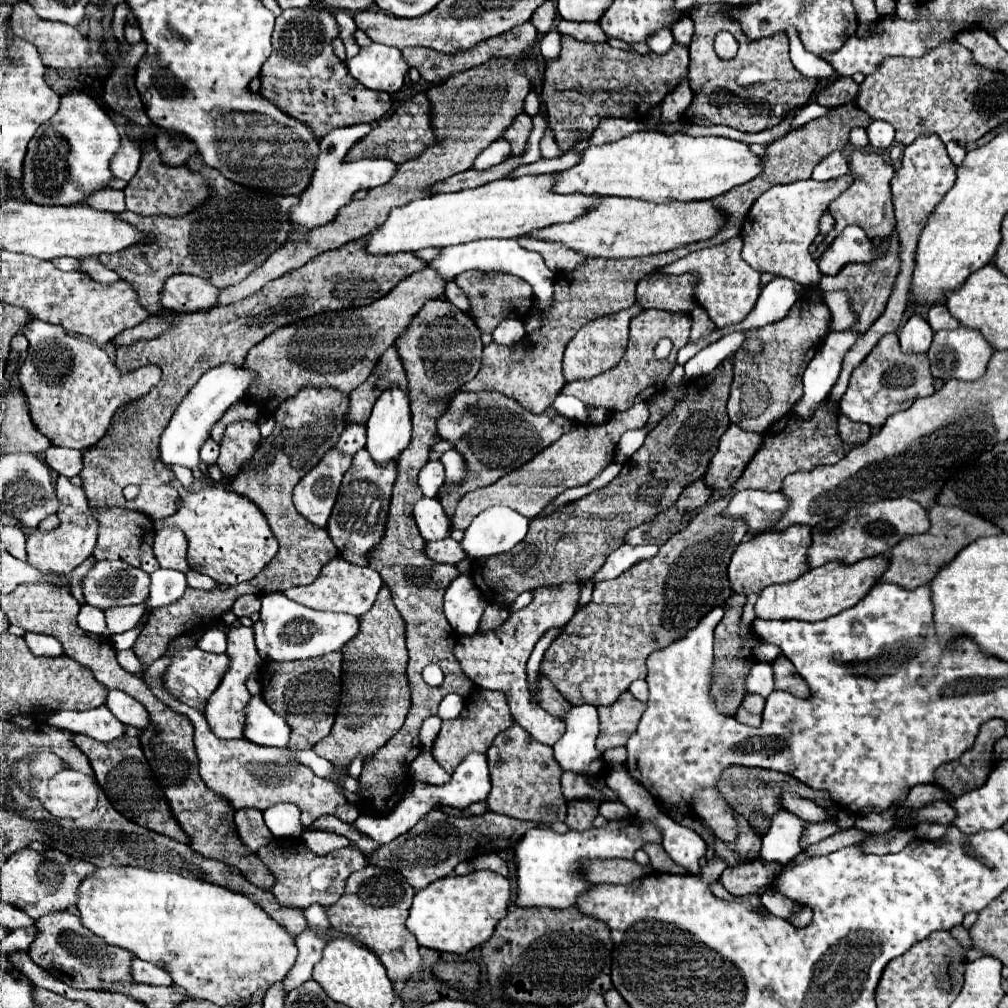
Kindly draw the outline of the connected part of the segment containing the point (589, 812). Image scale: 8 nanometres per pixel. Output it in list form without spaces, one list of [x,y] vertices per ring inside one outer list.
[[[570,801],[567,805],[567,827],[575,829],[575,831],[583,831],[583,829],[591,829],[593,821],[597,817],[597,807],[599,801]]]

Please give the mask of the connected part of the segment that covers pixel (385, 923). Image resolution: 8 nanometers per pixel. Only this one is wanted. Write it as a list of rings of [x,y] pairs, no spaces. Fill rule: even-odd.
[[[367,865],[361,871],[349,875],[341,899],[327,907],[333,929],[343,935],[353,935],[359,943],[373,951],[387,969],[387,975],[393,983],[421,981],[423,961],[419,955],[417,939],[405,927],[413,895],[413,887],[401,873]]]

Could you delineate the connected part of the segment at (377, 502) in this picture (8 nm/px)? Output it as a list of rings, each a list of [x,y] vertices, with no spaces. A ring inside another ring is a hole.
[[[361,449],[351,463],[351,469],[345,473],[337,503],[333,507],[331,519],[327,523],[327,533],[333,539],[333,543],[339,549],[339,555],[355,565],[367,565],[367,553],[371,547],[377,545],[385,531],[387,511],[389,511],[389,499],[391,499],[391,487],[395,483],[397,471],[395,463],[387,463],[385,467],[379,467],[371,455]]]

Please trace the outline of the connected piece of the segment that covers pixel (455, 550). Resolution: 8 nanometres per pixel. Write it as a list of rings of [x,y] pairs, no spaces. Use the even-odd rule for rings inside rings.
[[[445,537],[445,539],[439,539],[439,541],[433,541],[433,543],[425,543],[425,555],[437,563],[459,563],[465,553],[461,549],[461,545],[453,539],[453,537]]]

